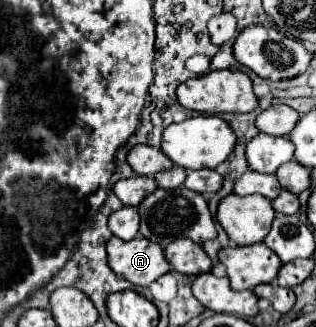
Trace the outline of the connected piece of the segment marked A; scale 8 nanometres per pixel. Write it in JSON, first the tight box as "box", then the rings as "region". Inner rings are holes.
{"box":[106,237,170,287],"region":[[[112,237],[106,243],[106,253],[110,269],[138,287],[148,287],[160,275],[170,271],[162,247],[144,237],[134,237],[132,241]]]}

